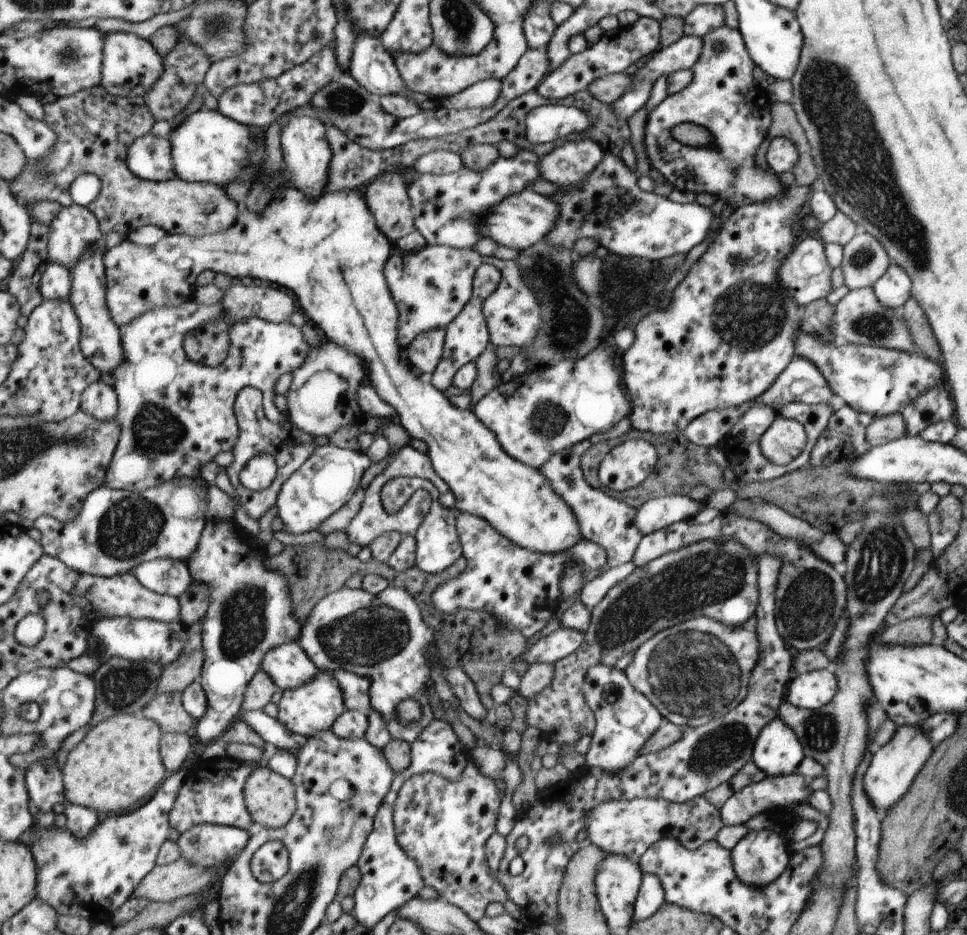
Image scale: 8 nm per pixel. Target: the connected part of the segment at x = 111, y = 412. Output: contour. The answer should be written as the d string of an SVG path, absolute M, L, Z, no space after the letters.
M95 381L83 392L80 410L95 416L97 420L111 420L118 416L118 392L114 386L109 386L102 381Z

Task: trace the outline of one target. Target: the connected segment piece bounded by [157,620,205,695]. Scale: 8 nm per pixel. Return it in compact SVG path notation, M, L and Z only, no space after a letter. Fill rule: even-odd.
M203 620L188 628L189 640L179 660L164 669L159 680L157 695L183 693L191 684L199 680L205 664L205 648L203 640Z

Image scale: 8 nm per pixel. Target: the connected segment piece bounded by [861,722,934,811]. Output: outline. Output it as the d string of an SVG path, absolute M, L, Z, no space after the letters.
M921 722L899 726L889 743L882 747L875 747L871 760L869 760L869 766L867 766L863 780L861 780L863 792L873 808L877 808L877 810L886 808L890 811L896 802L906 794L915 775L930 758L934 745L931 744L931 740L927 740L923 730L919 728L919 724Z

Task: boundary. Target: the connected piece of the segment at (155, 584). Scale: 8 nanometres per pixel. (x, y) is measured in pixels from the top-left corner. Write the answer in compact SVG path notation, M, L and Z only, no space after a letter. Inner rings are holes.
M173 558L143 562L135 568L134 574L148 589L175 598L179 598L194 582L188 563Z

